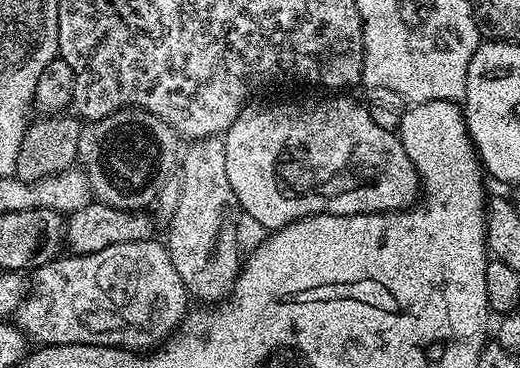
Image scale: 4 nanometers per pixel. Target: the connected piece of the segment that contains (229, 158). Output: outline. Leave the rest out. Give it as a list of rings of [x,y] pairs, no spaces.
[[[353,96],[346,101],[319,100],[302,105],[278,105],[278,109],[250,109],[224,135],[224,160],[239,210],[264,223],[268,231],[283,229],[301,217],[321,213],[360,215],[406,211],[420,197],[418,172],[412,167],[412,159],[408,159],[397,133],[389,133],[372,123],[369,108]]]

